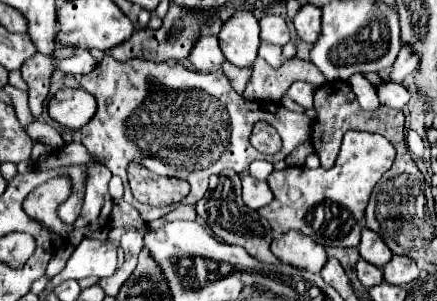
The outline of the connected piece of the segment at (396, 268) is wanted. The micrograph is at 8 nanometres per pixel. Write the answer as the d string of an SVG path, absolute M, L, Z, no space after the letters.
M393 255L393 259L383 267L383 273L385 273L387 283L391 283L391 285L407 285L419 275L419 267L417 267L415 261L407 259L407 257Z

